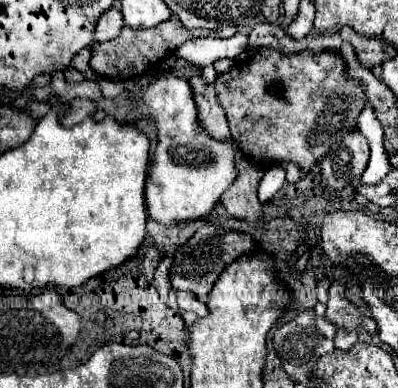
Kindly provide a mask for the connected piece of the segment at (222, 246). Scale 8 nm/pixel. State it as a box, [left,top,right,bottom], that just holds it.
[169,222,253,302]

